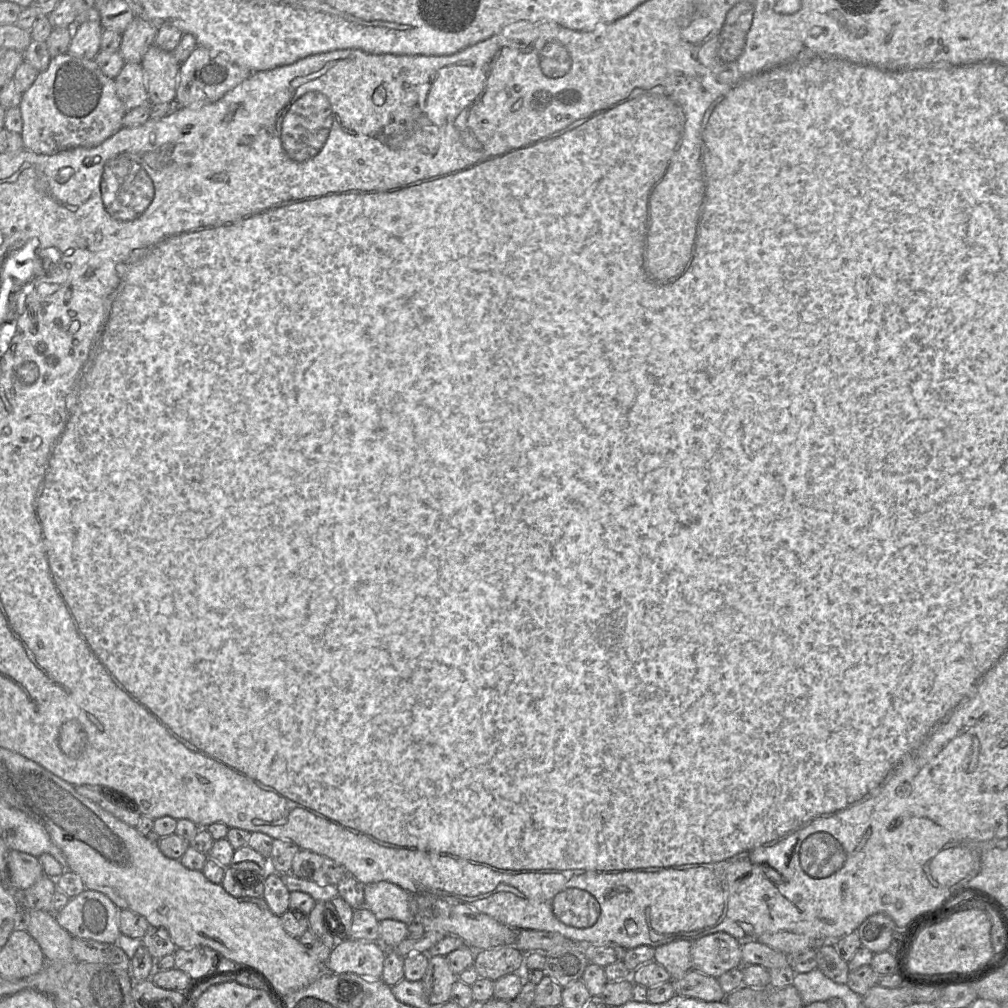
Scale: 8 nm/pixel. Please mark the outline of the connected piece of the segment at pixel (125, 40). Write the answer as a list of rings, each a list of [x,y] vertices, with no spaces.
[[[135,17],[123,32],[118,50],[125,62],[141,63],[149,47],[154,44],[157,32],[156,25]]]

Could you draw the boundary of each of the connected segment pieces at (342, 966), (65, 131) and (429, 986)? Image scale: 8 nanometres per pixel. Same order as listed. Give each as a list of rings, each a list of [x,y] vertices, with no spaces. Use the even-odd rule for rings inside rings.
[[[344,938],[332,949],[324,967],[336,974],[351,973],[366,979],[382,977],[386,949],[380,942]]]
[[[69,53],[51,58],[48,67],[38,73],[34,83],[22,94],[19,107],[24,148],[44,155],[101,144],[123,127],[123,119],[127,112],[117,94],[115,80],[106,76],[94,59],[80,58]]]
[[[444,956],[429,957],[428,966],[422,978],[426,1001],[439,1007],[450,1001],[453,984],[458,980]]]

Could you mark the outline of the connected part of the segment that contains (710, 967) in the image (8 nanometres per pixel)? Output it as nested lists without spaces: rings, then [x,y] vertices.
[[[716,932],[692,942],[692,970],[718,978],[725,972],[740,968],[742,943],[725,932]]]

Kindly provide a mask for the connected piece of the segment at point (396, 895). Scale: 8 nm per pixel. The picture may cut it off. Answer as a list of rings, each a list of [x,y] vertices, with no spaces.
[[[388,881],[366,884],[364,890],[364,906],[372,911],[379,922],[394,919],[408,925],[415,921],[412,896],[417,894],[411,894]]]

